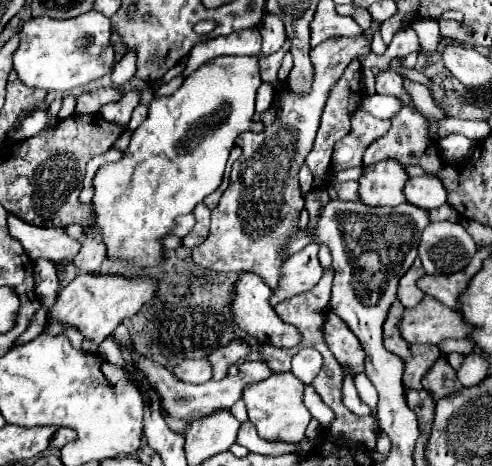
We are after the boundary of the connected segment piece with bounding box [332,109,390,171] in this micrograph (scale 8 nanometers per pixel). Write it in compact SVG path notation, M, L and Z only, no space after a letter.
M360 109L352 115L352 129L334 145L332 169L344 171L348 167L360 167L362 155L372 141L382 137L390 129L390 120L376 119L368 111Z

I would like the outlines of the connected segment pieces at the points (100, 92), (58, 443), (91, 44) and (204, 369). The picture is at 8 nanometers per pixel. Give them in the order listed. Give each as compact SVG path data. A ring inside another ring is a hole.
M96 89L96 91L82 93L82 97L76 103L76 113L98 113L98 109L104 103L118 101L120 97L122 95L118 89Z
M62 427L62 429L56 429L56 433L52 435L50 447L62 449L68 441L74 441L74 439L76 439L76 431L72 431L72 429L68 429L68 427Z
M94 9L80 17L64 19L64 21L52 17L28 19L20 29L20 45L14 51L12 63L14 63L14 71L18 73L18 79L24 85L48 89L48 91L68 91L74 87L82 87L94 79L100 79L106 73L110 73L114 63L114 49L110 45L110 19Z
M186 359L182 363L178 363L172 373L184 381L184 383L204 383L212 377L212 369L210 369L210 363L206 359Z

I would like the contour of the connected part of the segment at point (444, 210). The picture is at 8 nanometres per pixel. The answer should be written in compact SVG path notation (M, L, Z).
M442 205L440 209L428 211L428 217L430 217L430 221L458 221L456 211L452 207L448 207L448 205Z

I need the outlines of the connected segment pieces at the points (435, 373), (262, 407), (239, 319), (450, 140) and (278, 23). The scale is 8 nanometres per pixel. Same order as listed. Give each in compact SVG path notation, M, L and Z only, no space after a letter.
M438 359L436 365L424 375L422 387L426 391L430 391L430 395L432 395L434 401L438 401L438 399L442 399L442 397L458 391L462 387L462 383L458 381L458 377L456 377L454 369L448 365L448 361Z
M274 373L260 383L244 387L242 399L248 409L248 419L256 425L258 435L262 439L274 441L280 437L286 443L298 443L304 437L310 419L308 419L308 409L302 403L302 393L304 385L292 373Z
M242 273L238 279L236 279L236 293L232 297L232 321L236 321L236 325L256 337L258 341L264 341L264 343L272 343L276 347L294 347L300 343L300 333L296 329L292 329L292 325L286 325L284 321L280 321L280 317L276 317L276 311L268 305L268 299L270 299L272 291L268 289L268 285L256 277L254 273Z
M448 135L446 139L440 139L440 153L448 163L460 163L466 159L466 155L472 155L474 141L464 135Z
M266 13L264 19L258 25L260 33L262 33L262 55L270 55L274 51L278 51L284 41L286 41L286 31L284 31L284 23L280 19L280 15L274 13Z

